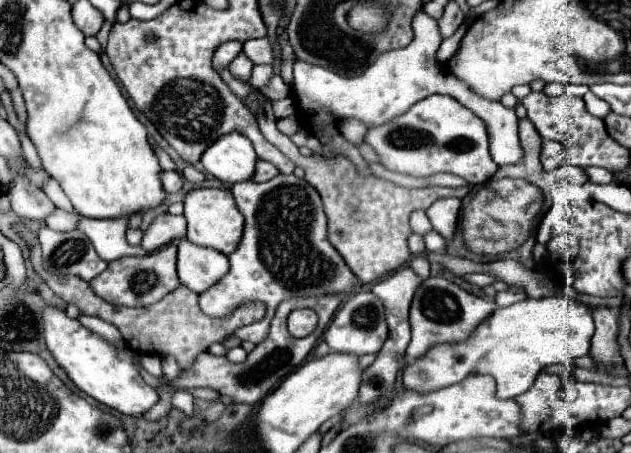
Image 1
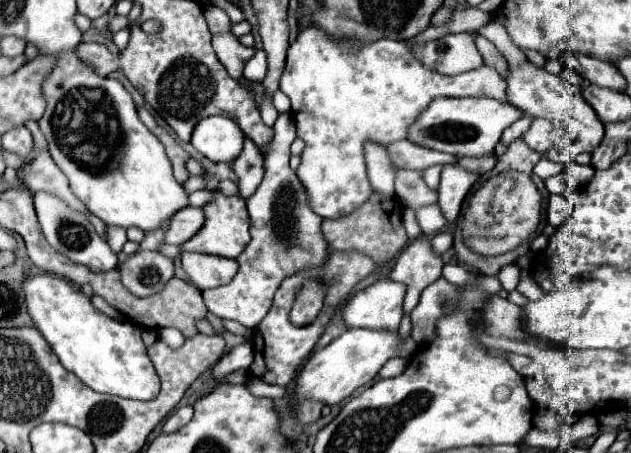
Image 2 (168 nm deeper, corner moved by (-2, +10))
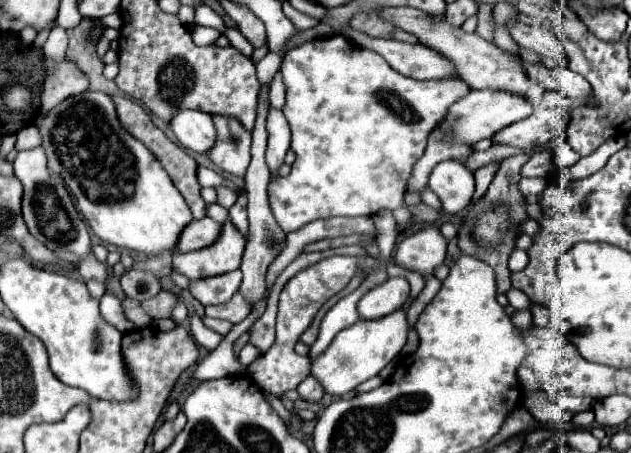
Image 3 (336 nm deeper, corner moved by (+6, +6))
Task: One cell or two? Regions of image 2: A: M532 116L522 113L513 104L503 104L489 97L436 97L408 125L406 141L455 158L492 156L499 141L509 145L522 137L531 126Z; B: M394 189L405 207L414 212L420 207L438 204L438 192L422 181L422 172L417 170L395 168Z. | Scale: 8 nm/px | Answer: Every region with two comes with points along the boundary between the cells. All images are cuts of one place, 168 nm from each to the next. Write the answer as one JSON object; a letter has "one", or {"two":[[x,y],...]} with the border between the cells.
{"A":{"two":[[523,114],[502,133],[500,140]]},"B":"one"}

